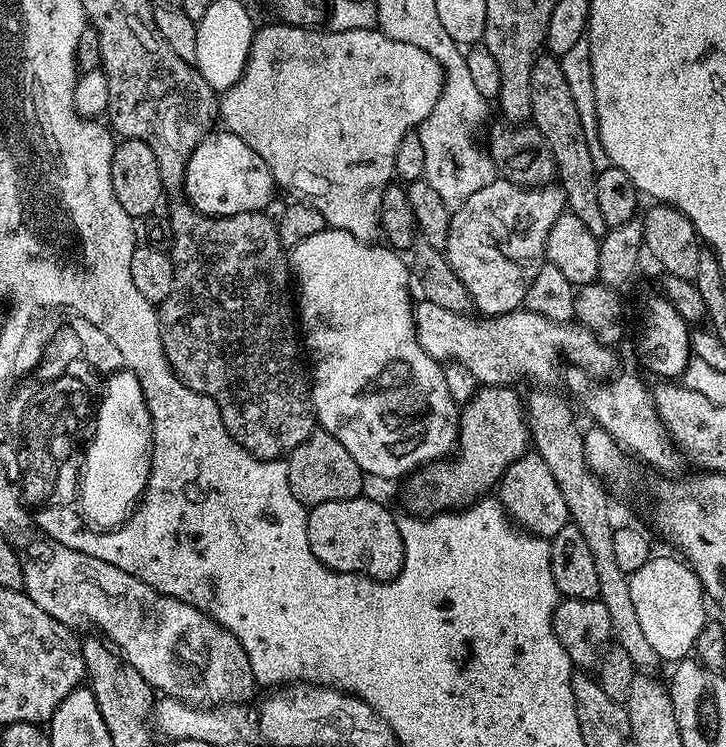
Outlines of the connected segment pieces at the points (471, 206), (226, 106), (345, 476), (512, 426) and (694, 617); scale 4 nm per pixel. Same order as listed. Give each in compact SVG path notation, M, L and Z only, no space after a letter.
M497 178L490 186L482 186L478 194L470 194L470 198L466 198L466 202L452 212L450 234L442 251L448 257L454 274L458 274L458 282L466 286L472 307L481 317L510 314L523 305L530 282L534 282L538 270L546 263L546 238L554 222L558 222L565 212L564 192L559 183L523 188L503 178Z
M275 23L268 24L265 28L257 27L255 29L248 64L244 67L242 78L238 78L238 82L234 82L234 86L227 88L219 97L219 119L222 124L224 120L223 127L227 131L242 138L242 142L246 142L246 146L250 146L250 150L254 150L254 154L258 154L258 158L262 158L262 162L266 162L277 185L283 191L285 188L286 191L293 192L296 195L293 197L299 198L303 203L312 206L314 210L318 210L318 214L322 214L327 227L346 230L359 240L375 241L377 239L375 236L381 235L382 194L386 190L386 186L393 183L394 180L394 154L398 154L398 146L402 143L402 138L406 138L413 130L419 129L420 125L424 123L424 119L430 114L430 110L434 110L444 89L444 68L438 62L434 62L434 58L430 58L430 54L426 54L426 50L422 50L418 46L410 46L410 42L398 42L376 28L316 32L320 30L312 26Z
M312 432L310 438L288 453L286 459L290 490L294 490L294 498L298 498L305 506L349 500L365 491L366 473L360 469L358 462L354 462L354 458L350 458L350 450L346 450L346 446L342 446L342 442L338 442L338 438L329 432Z
M502 384L477 387L460 414L458 451L451 458L417 468L403 481L405 509L416 514L459 510L487 497L499 485L504 471L530 448L526 404L516 390Z
M653 555L641 569L629 575L630 598L642 633L658 658L672 664L691 655L703 626L708 607L701 580L685 561L677 557Z

